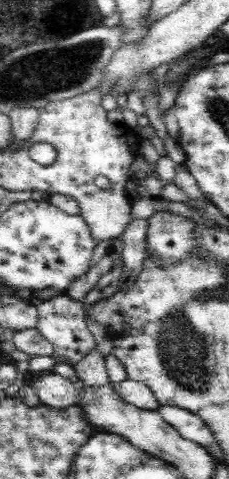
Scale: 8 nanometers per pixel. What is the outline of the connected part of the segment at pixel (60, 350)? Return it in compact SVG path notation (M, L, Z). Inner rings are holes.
M62 297L51 298L35 307L38 310L38 321L36 328L53 345L52 357L60 359L60 363L76 366L83 355L91 353L95 348L95 338L87 328L85 305L73 299L64 299Z

